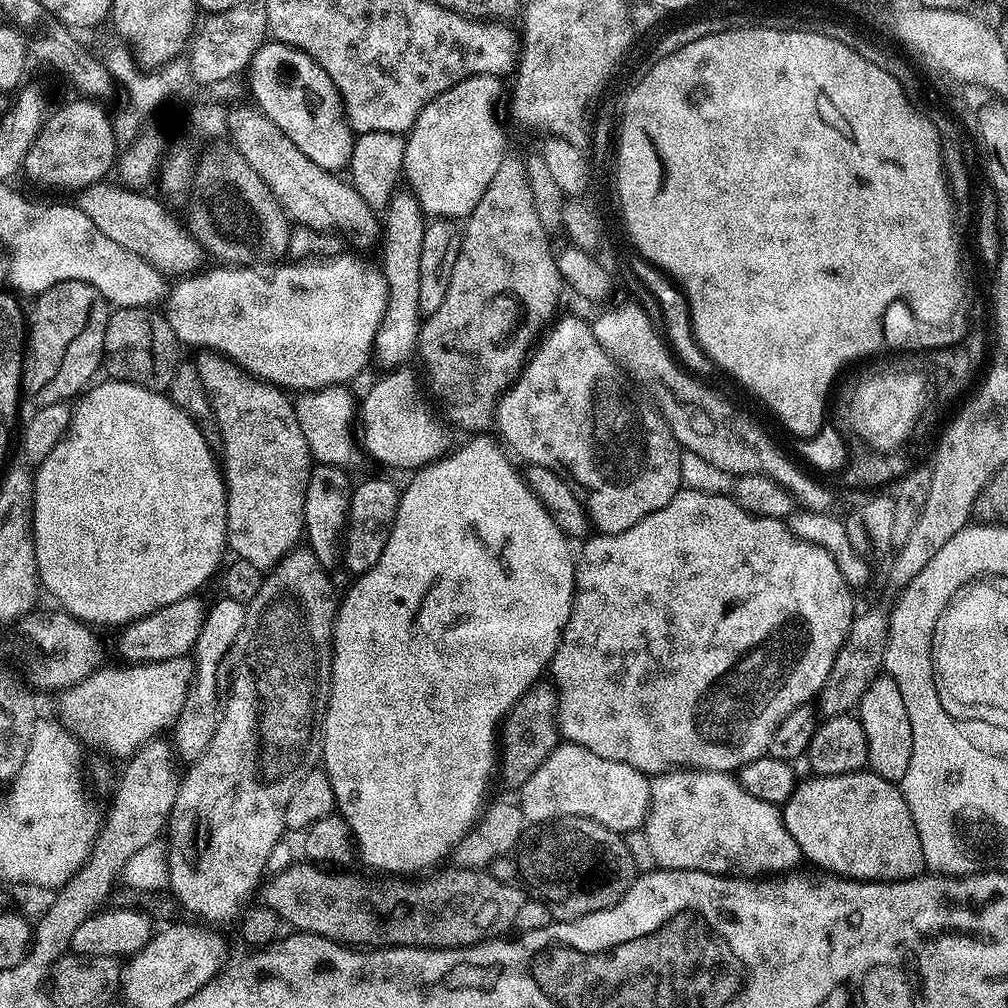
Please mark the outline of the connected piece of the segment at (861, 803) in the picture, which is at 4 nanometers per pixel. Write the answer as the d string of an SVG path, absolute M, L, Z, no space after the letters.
M871 770L851 772L845 776L817 776L812 780L801 779L792 796L782 805L786 830L798 842L801 857L816 863L817 869L849 880L865 882L887 882L910 880L925 871L922 842L906 806L906 798L893 781L882 778Z

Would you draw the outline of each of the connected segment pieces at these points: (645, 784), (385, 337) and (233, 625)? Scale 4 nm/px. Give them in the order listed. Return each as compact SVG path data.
M560 742L518 790L518 803L525 821L533 824L563 816L588 816L611 832L627 834L637 831L648 819L651 789L649 777L634 766L598 758L582 746Z
M411 194L393 195L382 216L382 245L384 264L382 271L388 287L388 305L381 316L374 345L374 360L384 370L396 370L408 359L413 359L420 339L422 313L418 306L418 262L422 262L422 234L426 223L425 213Z
M220 598L213 608L211 605L205 611L202 634L198 634L198 642L194 649L194 663L199 671L192 682L191 690L186 694L186 702L174 725L174 733L176 732L174 748L180 760L181 758L185 762L197 760L210 746L210 738L214 738L216 724L222 719L222 696L221 693L220 696L216 693L216 672L212 667L215 664L225 663L234 638L238 638L246 622L247 613L248 609L245 604L227 598Z

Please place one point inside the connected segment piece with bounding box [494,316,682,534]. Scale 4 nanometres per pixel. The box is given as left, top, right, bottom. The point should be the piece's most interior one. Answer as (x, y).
(570, 410)

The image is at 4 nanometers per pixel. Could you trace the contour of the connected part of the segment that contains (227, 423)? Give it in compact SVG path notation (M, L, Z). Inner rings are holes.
M204 350L195 357L198 378L206 386L210 398L212 415L220 431L222 441L222 475L228 494L228 543L239 559L259 568L270 570L293 548L301 543L304 536L304 503L308 476L312 473L314 461L298 426L295 403L289 393L266 380L251 376L245 368L213 350Z

